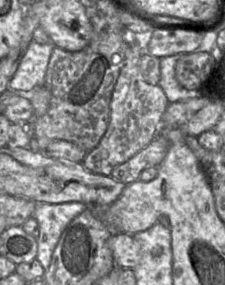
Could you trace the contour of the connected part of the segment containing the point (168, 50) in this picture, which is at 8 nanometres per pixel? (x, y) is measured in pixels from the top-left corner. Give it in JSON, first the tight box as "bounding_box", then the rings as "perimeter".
{"bounding_box":[144,29,208,58],"perimeter":[[[154,29],[149,40],[144,40],[144,53],[158,58],[193,53],[200,47],[208,31]]]}

